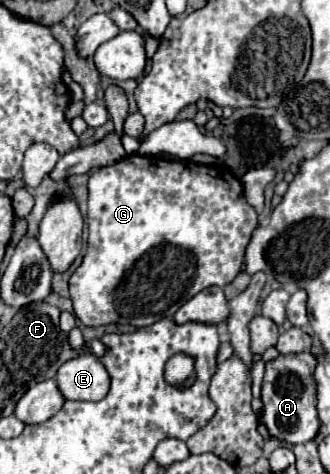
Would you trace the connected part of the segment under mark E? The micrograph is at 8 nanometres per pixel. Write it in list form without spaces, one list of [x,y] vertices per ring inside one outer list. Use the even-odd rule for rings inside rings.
[[[93,354],[65,362],[55,380],[65,400],[101,400],[109,392],[109,374]]]

